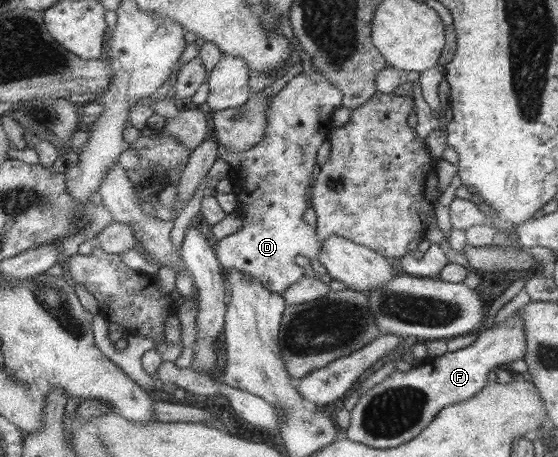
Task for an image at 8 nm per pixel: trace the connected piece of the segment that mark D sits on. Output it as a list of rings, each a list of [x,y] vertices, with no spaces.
[[[310,67],[312,73],[309,78],[303,73],[295,76],[281,91],[271,97],[267,110],[265,110],[266,126],[263,140],[255,144],[251,149],[241,152],[229,152],[218,145],[217,159],[230,166],[229,177],[232,181],[238,216],[242,221],[241,227],[232,233],[216,241],[213,247],[217,261],[223,269],[238,269],[238,271],[250,274],[257,281],[262,282],[271,293],[281,295],[286,289],[301,280],[304,275],[303,268],[293,262],[295,255],[305,257],[311,264],[317,261],[321,251],[321,243],[316,237],[314,229],[307,225],[301,218],[305,214],[305,191],[311,177],[311,171],[315,167],[315,153],[319,145],[327,139],[331,115],[342,104],[343,95],[338,87],[332,85],[330,79],[323,78],[318,70]]]

